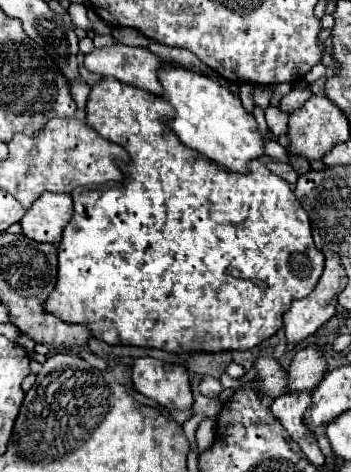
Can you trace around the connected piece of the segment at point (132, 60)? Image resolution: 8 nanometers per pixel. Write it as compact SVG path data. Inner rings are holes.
M114 43L102 49L94 49L92 53L84 55L84 65L92 73L112 75L122 83L136 85L140 89L160 95L156 67L162 67L162 61L142 47Z

